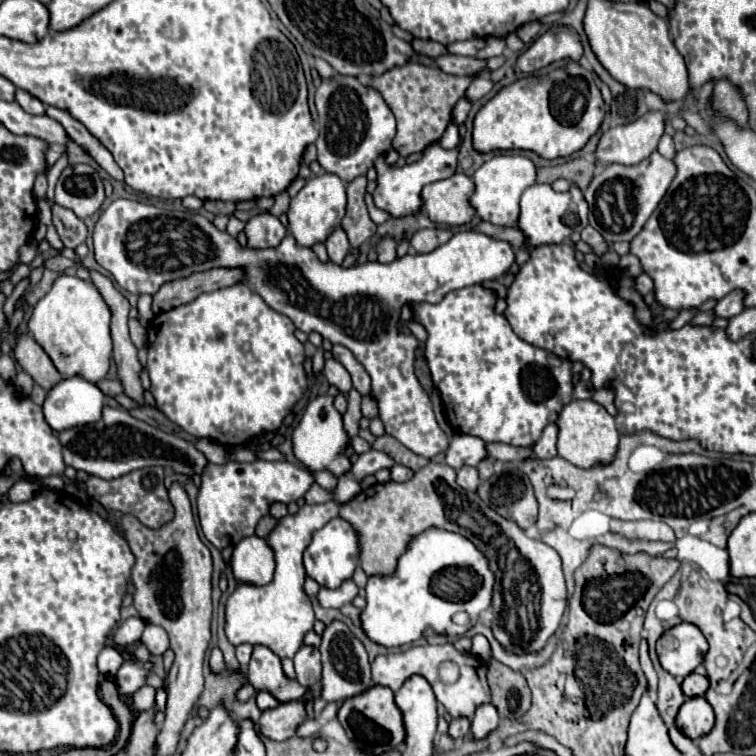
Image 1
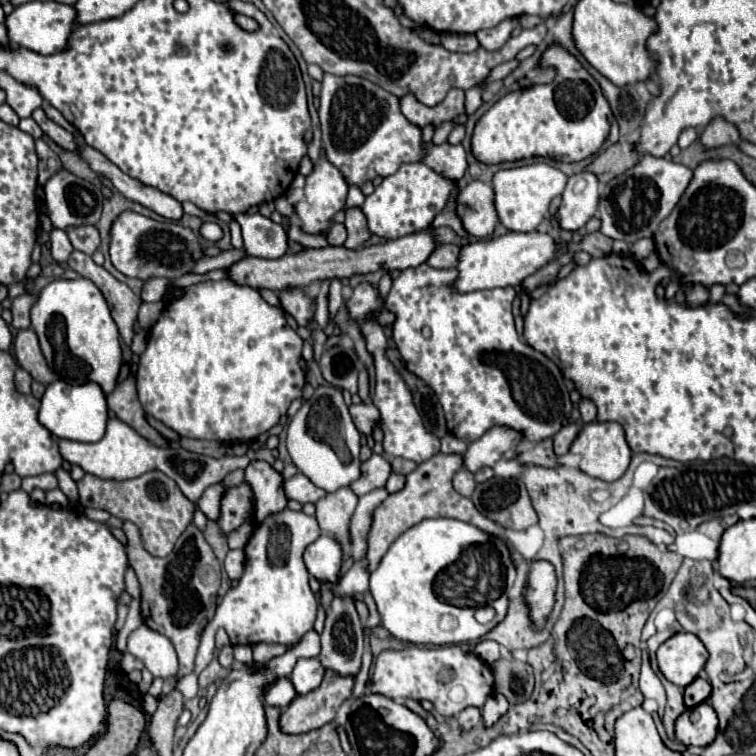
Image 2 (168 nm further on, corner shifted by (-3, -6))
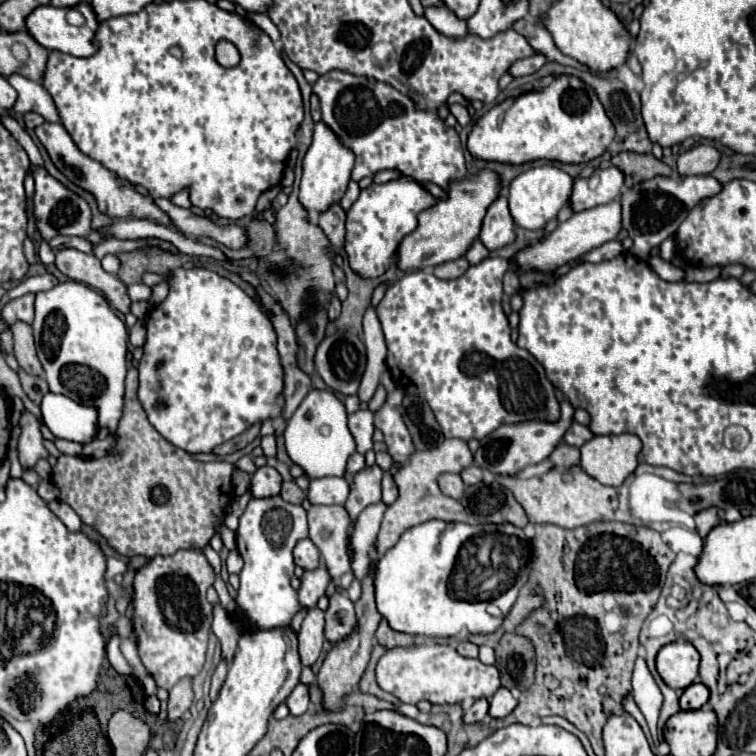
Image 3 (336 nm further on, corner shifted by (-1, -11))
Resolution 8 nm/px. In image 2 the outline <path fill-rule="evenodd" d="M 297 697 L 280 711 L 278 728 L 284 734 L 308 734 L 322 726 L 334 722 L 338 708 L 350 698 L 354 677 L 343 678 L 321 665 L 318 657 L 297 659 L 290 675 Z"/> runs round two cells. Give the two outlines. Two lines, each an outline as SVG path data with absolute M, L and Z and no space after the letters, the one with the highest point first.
M318 657L297 659L290 675L297 695L308 694L319 688L325 671L326 668L321 665Z
M326 669L321 685L316 690L312 690L308 694L297 695L284 709L280 711L278 728L284 734L298 735L308 734L312 730L317 730L322 726L334 722L338 708L350 698L352 688L354 686L354 677L343 678Z

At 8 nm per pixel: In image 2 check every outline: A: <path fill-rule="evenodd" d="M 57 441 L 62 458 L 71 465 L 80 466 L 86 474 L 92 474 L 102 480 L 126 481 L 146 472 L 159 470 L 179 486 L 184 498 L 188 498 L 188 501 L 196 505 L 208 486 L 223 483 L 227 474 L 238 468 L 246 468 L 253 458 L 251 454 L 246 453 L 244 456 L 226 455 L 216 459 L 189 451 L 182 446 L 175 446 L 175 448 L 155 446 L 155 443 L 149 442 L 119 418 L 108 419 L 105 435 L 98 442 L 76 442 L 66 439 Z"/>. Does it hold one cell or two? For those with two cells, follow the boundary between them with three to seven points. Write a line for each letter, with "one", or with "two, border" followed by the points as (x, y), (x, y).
A: one

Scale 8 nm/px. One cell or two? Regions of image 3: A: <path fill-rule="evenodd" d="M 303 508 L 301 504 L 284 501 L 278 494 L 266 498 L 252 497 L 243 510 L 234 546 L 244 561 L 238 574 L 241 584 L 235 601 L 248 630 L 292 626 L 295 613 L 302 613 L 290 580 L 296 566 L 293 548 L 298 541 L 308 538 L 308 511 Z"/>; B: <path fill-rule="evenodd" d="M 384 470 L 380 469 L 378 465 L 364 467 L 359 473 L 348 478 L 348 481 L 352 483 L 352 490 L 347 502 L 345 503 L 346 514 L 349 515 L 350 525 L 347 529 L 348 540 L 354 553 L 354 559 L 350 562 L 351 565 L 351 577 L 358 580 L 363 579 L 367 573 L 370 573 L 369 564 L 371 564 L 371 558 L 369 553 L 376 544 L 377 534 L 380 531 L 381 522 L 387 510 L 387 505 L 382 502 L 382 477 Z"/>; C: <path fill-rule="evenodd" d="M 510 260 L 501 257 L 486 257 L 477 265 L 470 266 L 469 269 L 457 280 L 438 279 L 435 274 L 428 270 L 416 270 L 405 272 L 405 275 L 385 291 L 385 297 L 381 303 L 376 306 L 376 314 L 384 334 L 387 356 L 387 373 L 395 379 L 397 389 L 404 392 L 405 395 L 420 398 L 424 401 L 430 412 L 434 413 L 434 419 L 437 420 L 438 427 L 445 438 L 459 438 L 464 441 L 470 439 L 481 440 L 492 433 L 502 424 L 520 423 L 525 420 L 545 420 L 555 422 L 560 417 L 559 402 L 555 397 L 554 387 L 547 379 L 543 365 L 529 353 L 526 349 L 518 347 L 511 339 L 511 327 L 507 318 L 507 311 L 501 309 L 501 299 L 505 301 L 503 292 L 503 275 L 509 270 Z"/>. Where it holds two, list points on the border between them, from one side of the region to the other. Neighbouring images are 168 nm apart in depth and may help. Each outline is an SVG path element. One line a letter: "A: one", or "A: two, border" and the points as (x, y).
A: one
B: two, border (381, 502), (369, 504), (358, 515), (349, 540)
C: one

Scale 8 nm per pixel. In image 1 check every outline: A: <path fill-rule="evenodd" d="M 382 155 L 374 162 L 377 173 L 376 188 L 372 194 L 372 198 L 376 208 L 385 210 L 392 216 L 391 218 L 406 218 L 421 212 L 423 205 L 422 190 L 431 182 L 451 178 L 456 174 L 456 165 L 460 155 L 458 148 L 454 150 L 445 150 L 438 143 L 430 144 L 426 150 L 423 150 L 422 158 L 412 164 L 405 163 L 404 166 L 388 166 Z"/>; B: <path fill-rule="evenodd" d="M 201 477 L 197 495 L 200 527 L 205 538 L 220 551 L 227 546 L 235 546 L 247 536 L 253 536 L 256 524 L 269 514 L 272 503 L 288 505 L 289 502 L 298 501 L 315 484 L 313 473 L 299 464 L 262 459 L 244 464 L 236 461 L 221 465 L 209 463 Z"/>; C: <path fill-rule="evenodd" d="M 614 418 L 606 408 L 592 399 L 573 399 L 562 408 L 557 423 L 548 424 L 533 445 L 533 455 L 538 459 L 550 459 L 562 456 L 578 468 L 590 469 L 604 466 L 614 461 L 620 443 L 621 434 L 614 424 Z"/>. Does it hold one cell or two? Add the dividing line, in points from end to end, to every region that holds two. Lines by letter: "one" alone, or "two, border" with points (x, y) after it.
A: one
B: one
C: two, border (557, 423), (557, 439), (557, 454)

